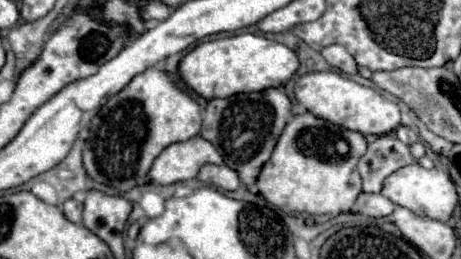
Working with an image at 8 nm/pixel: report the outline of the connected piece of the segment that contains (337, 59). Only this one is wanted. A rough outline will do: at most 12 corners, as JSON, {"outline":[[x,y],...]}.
{"outline":[[342,45],[320,53],[332,67],[356,73],[356,61]]}

